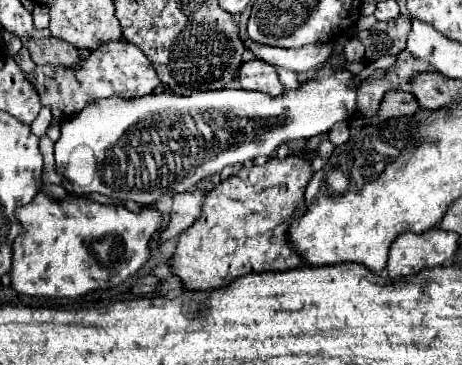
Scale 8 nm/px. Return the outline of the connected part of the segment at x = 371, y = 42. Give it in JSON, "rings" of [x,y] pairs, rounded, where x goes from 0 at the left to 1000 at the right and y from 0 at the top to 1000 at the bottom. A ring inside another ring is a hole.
{"rings":[[[861,44],[835,60],[814,60],[810,71],[779,82],[771,99],[792,126],[792,164],[818,164],[827,153],[857,153],[879,132],[879,99],[887,88],[887,49]]]}

